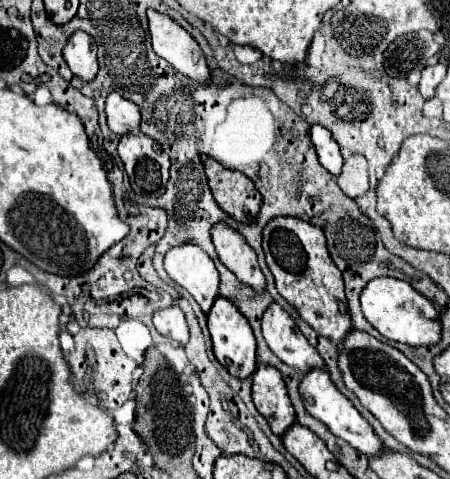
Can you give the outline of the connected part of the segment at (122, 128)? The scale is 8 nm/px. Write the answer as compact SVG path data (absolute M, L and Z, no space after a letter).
M111 93L107 97L105 111L107 111L109 129L117 137L123 137L127 133L139 133L141 113L139 113L139 107L133 101L123 99L119 93Z

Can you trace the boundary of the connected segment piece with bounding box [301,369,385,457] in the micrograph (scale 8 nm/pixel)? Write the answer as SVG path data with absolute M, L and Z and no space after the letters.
M317 369L313 373L307 373L301 379L301 397L303 397L305 409L315 419L319 419L321 423L325 423L335 437L347 441L351 447L355 447L357 451L365 453L367 457L379 457L385 451L385 445L379 439L379 435L373 431L373 427L367 423L367 419L355 409L355 405L331 383L329 373L317 371Z

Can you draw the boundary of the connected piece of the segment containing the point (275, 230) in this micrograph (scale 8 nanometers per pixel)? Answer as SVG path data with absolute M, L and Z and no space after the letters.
M277 217L263 231L263 251L275 277L277 291L297 309L299 317L313 327L317 335L327 337L335 345L345 341L353 331L353 323L347 309L343 275L327 253L323 231L295 217Z

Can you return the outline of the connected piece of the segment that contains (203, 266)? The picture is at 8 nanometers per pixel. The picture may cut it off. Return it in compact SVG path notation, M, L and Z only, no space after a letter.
M185 243L165 255L165 269L177 285L193 295L203 313L209 315L219 295L219 273L209 255L197 249L197 245Z

